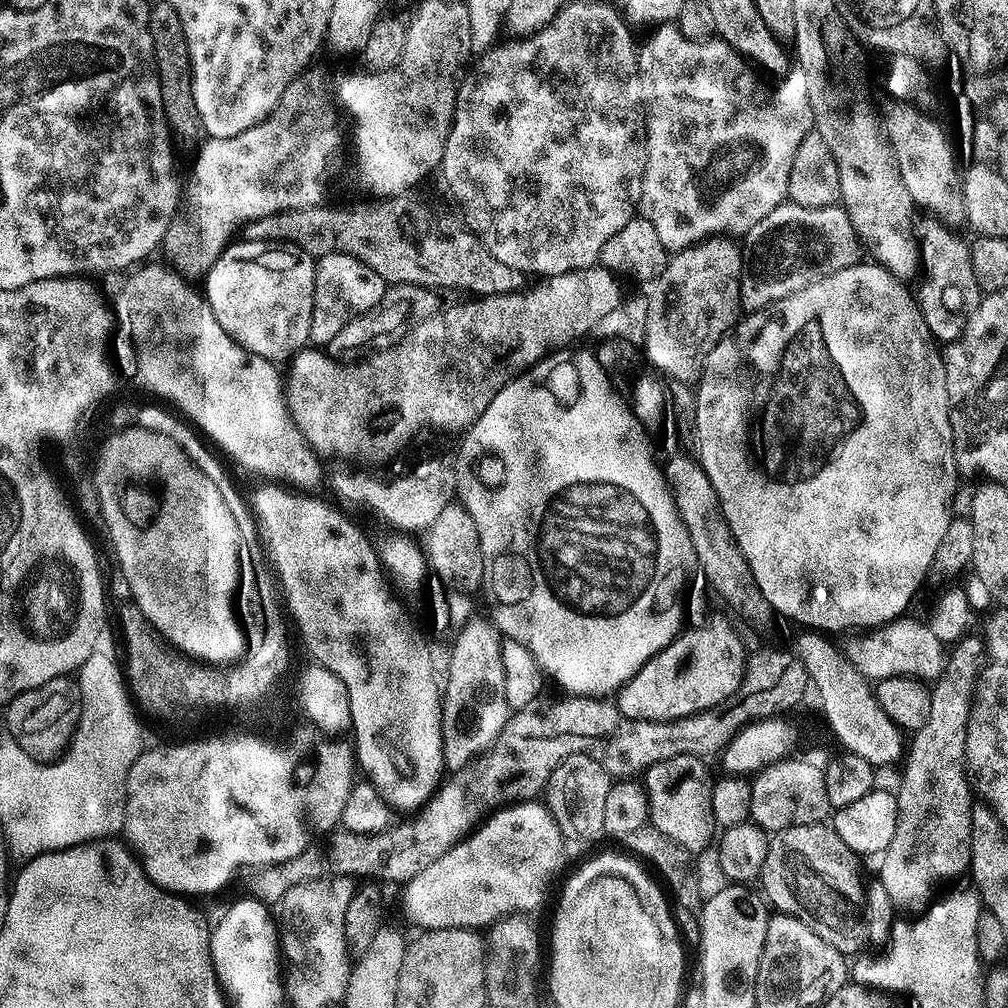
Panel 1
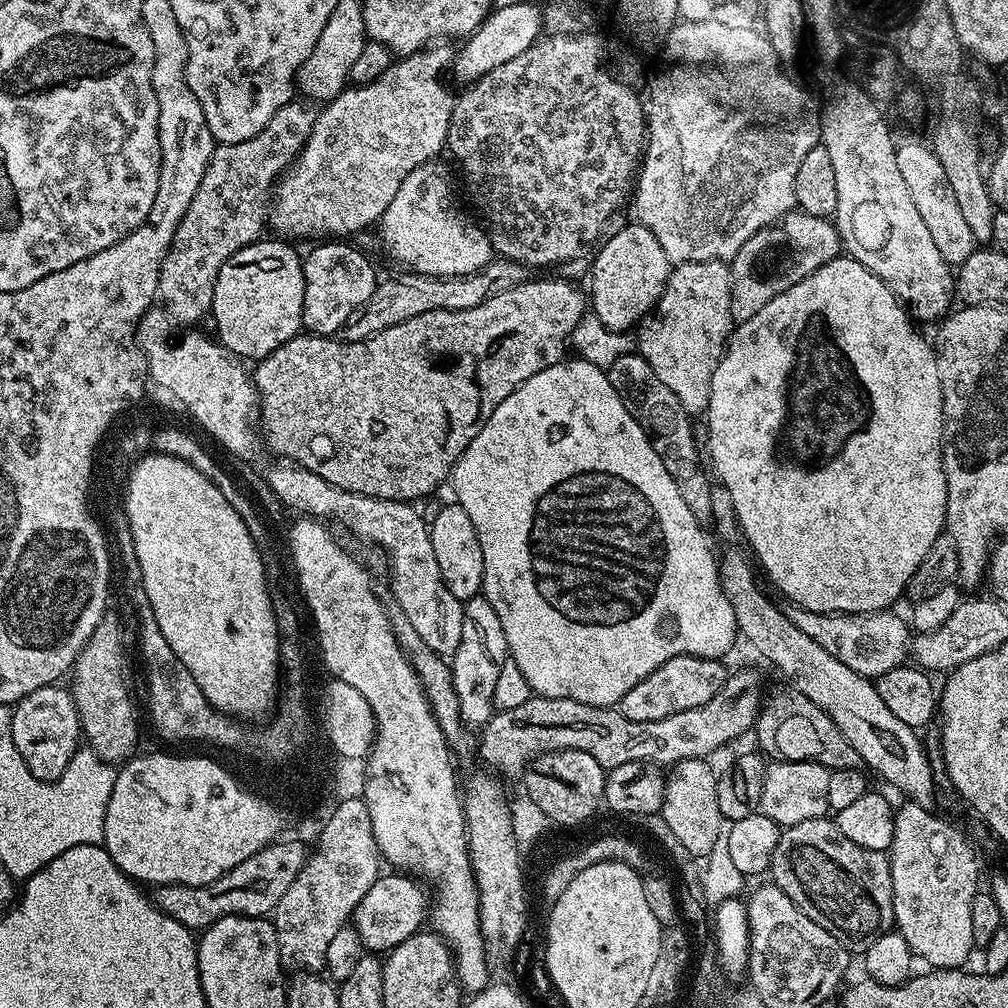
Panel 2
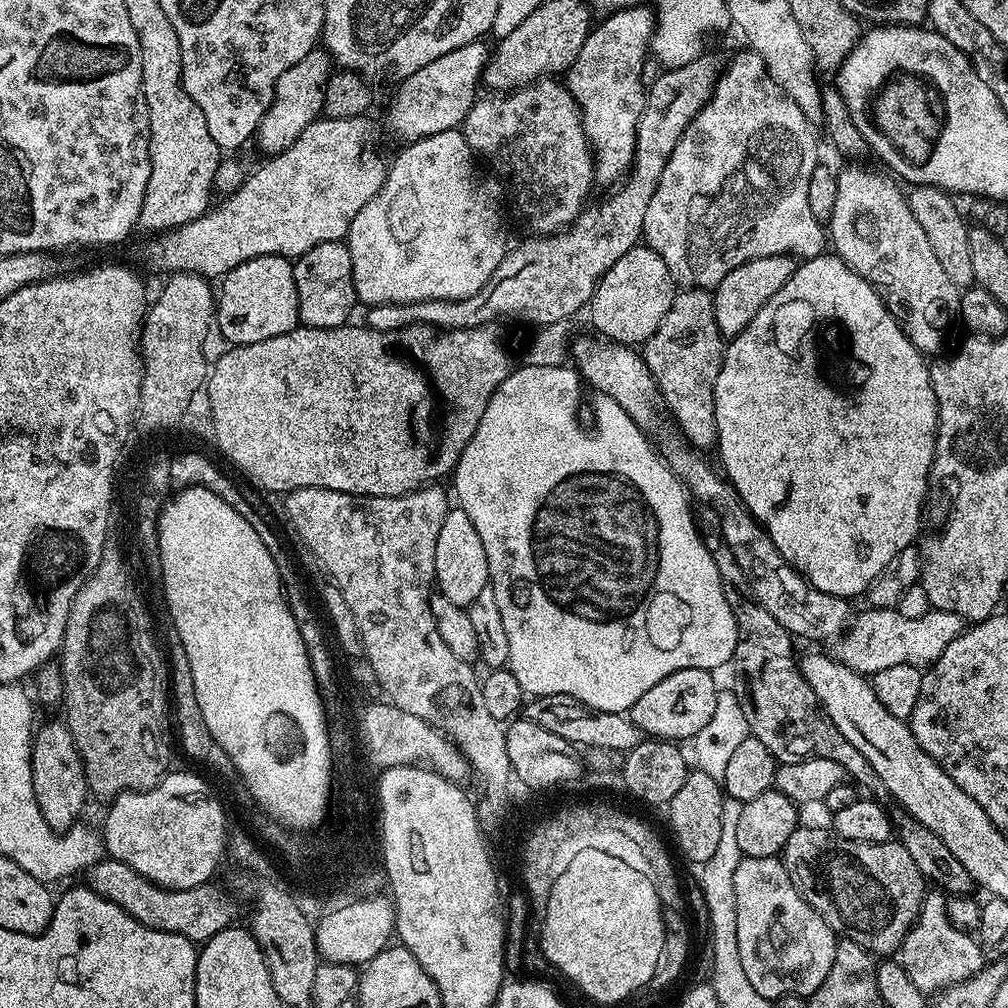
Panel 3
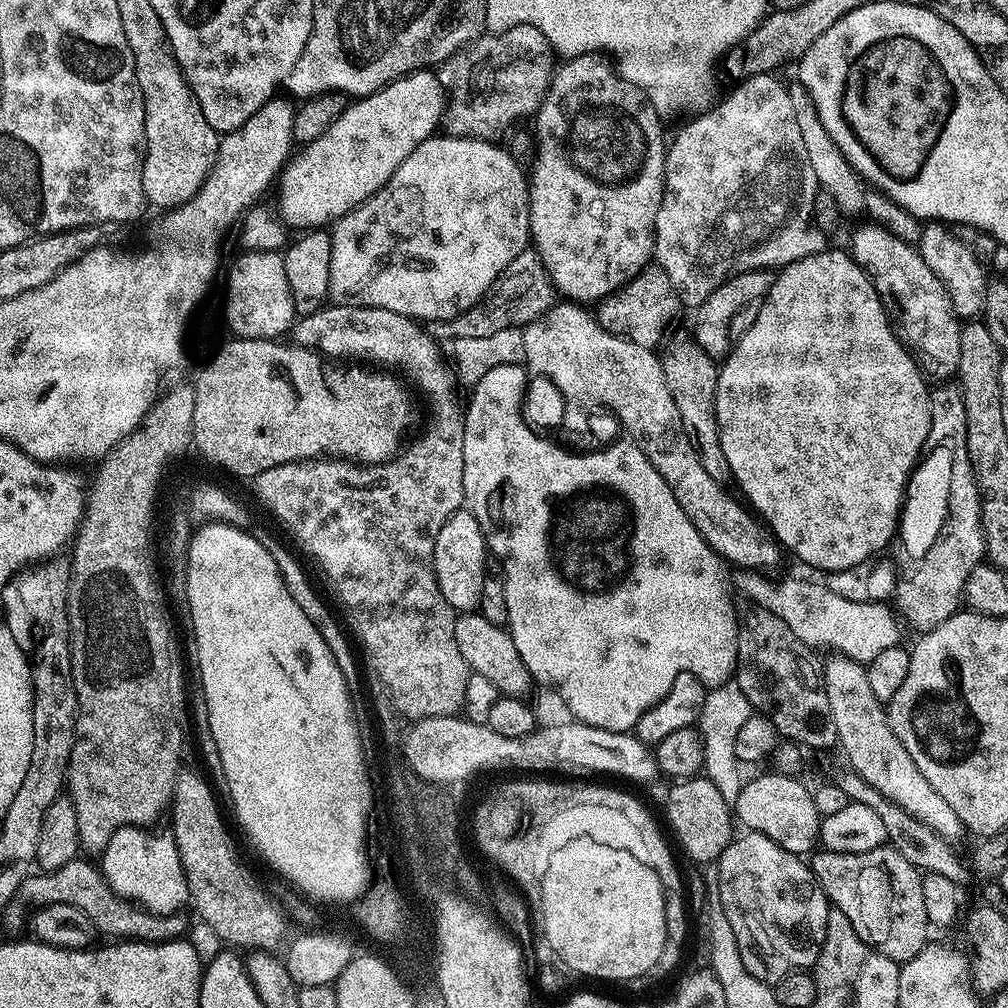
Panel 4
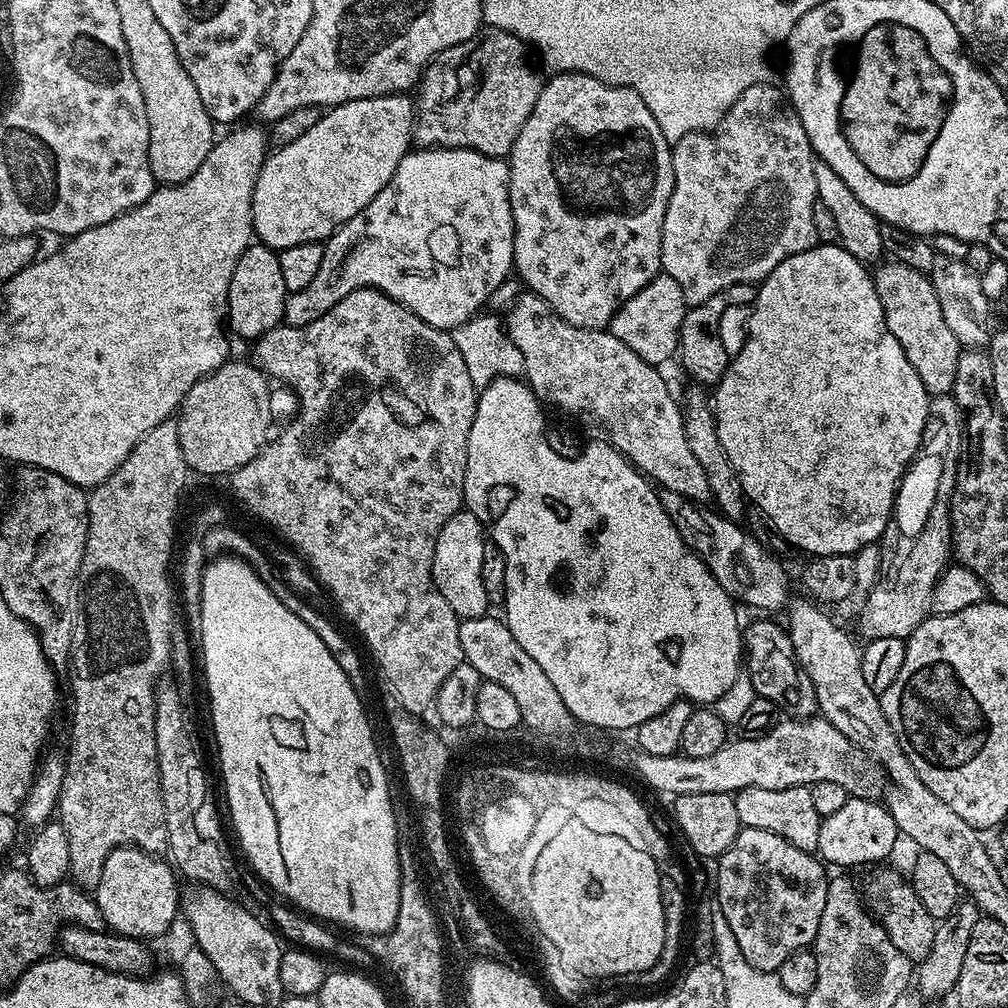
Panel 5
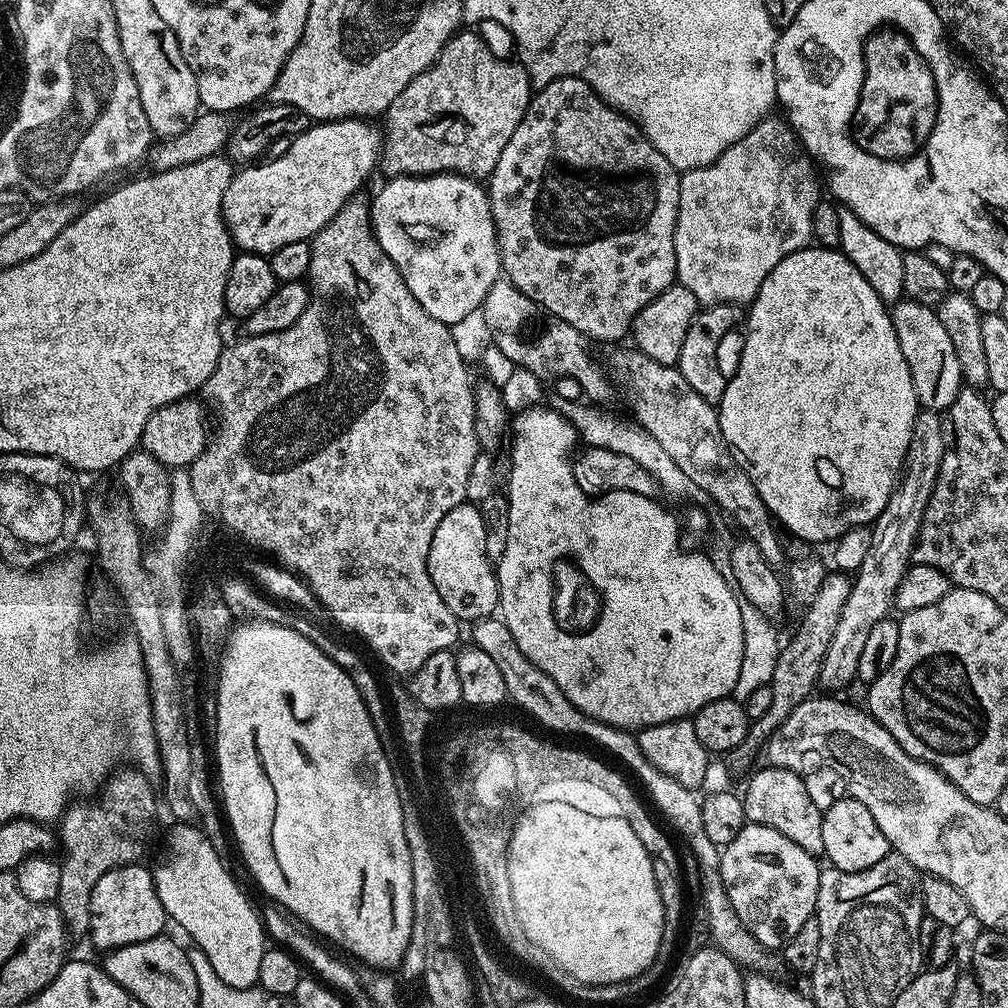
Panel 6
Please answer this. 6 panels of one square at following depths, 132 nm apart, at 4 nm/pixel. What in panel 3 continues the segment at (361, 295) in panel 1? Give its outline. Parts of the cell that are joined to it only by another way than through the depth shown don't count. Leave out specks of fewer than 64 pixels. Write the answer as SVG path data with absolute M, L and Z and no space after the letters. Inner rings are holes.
M344 240L322 242L314 246L314 250L306 250L306 254L295 257L292 273L294 286L298 294L299 323L305 328L342 328L349 323L352 307L357 307L354 290L354 266L350 266L350 250Z

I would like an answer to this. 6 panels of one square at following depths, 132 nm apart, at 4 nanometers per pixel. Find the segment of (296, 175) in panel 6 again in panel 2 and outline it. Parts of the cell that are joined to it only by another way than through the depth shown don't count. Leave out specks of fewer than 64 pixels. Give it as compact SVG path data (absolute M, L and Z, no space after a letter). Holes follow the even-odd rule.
M517 2L514 6L493 7L488 17L463 41L464 48L455 49L451 75L456 75L460 86L473 84L482 74L490 74L494 66L502 66L502 62L510 62L510 58L518 58L518 54L530 50L530 46L541 39L543 28L544 17L539 3Z

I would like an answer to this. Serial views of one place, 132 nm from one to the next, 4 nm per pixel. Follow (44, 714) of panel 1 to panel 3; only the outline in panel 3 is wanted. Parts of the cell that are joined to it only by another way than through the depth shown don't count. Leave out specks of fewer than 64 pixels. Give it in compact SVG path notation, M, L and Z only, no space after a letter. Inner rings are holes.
M52 720L49 724L44 724L35 729L32 738L32 785L34 786L34 798L42 810L42 818L56 832L67 833L67 828L72 828L76 824L76 819L84 812L84 803L90 800L86 774L84 773L84 763L78 754L78 746L70 734L67 723Z

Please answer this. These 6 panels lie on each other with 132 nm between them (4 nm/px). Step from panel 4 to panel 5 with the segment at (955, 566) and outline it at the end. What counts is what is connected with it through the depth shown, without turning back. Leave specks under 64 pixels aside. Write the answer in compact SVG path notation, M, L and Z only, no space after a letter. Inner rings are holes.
M951 395L931 397L926 410L923 447L927 455L937 456L942 462L942 478L938 478L938 498L934 498L934 510L930 510L930 518L922 528L922 534L911 541L912 549L905 554L904 561L892 580L892 588L879 582L863 597L864 613L860 616L860 632L865 641L874 638L904 640L929 615L928 603L932 591L940 580L940 575L949 567L952 556L952 491L956 489L956 467L960 461L963 434L964 422L958 415Z

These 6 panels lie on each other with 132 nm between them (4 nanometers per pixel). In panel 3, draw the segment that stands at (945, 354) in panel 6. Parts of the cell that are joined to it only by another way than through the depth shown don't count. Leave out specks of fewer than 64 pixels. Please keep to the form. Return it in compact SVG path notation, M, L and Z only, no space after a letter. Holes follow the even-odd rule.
M872 168L839 169L838 199L834 202L832 219L826 224L830 244L836 247L833 248L835 255L845 260L863 280L872 284L908 341L925 357L936 358L947 346L952 327L958 324L961 289L950 282L946 270L942 270L922 226L918 226L918 218L914 218L910 210L907 195L903 191L900 193L901 185L891 175L880 172Z

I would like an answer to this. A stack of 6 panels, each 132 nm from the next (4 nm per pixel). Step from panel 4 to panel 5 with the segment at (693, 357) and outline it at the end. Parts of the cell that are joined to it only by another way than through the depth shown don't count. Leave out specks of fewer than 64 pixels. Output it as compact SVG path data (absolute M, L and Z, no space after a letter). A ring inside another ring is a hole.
M695 382L689 385L684 392L684 400L682 396L686 442L690 442L690 451L694 453L694 458L698 458L698 466L702 466L702 474L706 474L710 500L715 511L728 520L743 521L746 497L742 490L742 482L738 482L738 474L734 466L730 466L730 458L726 458L726 450L722 450L722 442L716 433L716 417L713 405L710 403L709 393L707 396L704 393L707 391Z

